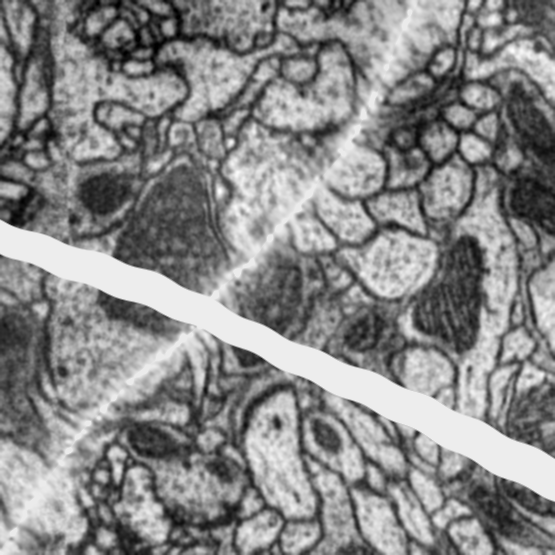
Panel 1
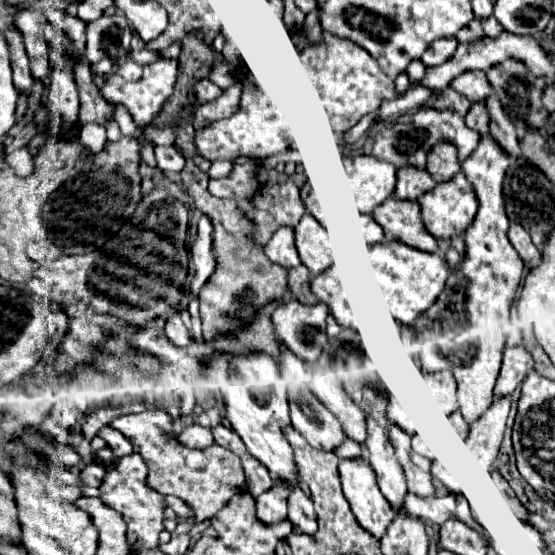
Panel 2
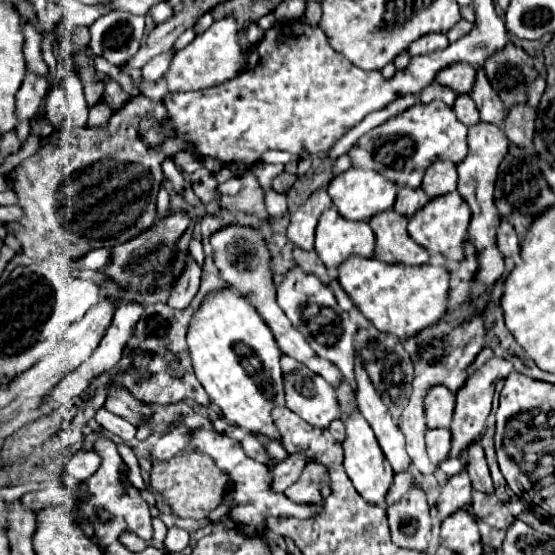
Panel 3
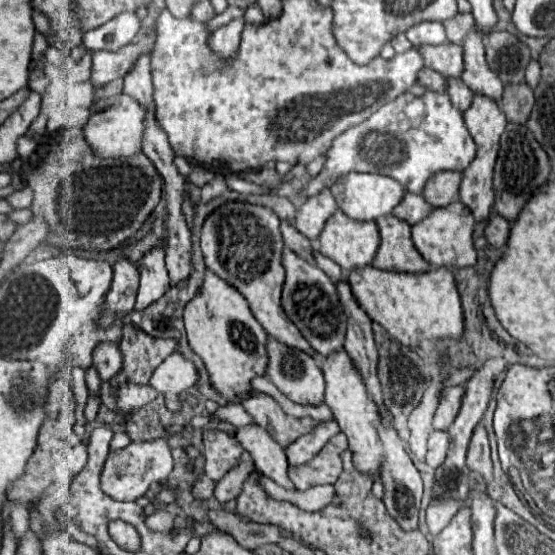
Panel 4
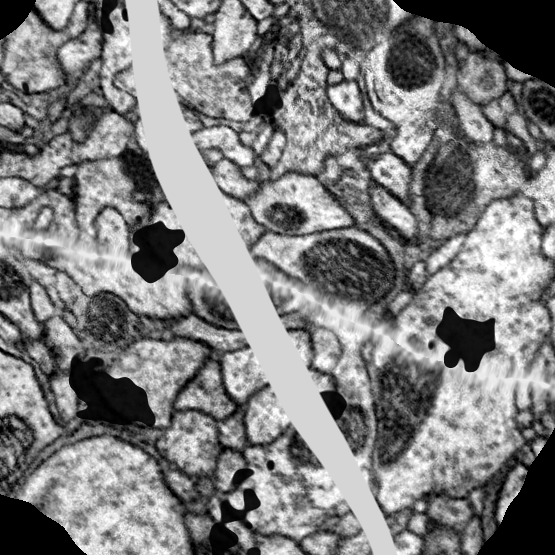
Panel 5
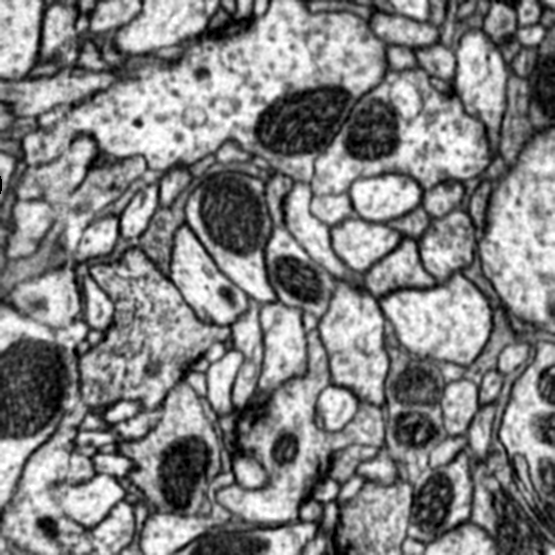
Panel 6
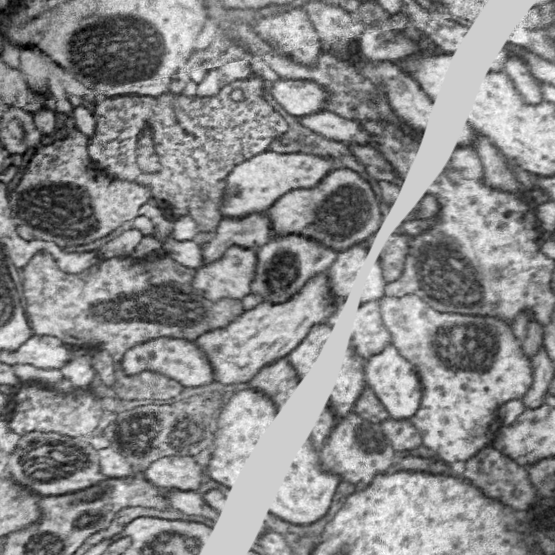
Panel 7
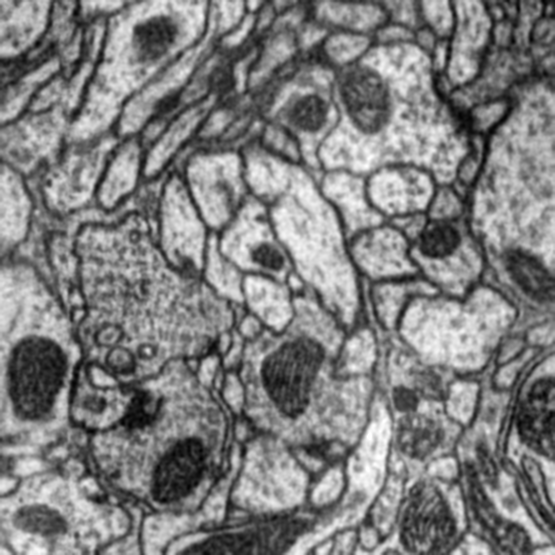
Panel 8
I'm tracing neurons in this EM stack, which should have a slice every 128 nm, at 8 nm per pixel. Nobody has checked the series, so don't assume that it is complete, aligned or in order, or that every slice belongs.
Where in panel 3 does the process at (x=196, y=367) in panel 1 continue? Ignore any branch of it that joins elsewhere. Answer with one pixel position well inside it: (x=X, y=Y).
(x=184, y=293)

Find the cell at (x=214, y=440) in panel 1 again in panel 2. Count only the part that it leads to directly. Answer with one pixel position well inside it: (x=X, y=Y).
(x=199, y=437)

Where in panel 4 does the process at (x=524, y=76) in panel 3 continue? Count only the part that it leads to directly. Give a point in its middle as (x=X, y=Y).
(x=506, y=55)

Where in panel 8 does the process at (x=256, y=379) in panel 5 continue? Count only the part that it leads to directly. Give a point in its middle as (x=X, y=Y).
(x=382, y=254)

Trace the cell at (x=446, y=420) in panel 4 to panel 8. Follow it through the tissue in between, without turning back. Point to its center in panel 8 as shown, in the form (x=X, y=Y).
(x=462, y=401)

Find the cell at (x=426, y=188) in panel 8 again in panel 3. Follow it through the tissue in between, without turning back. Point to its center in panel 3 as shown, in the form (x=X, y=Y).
(x=358, y=195)

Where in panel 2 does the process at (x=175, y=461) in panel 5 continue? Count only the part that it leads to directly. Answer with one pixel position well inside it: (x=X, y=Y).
(x=447, y=211)

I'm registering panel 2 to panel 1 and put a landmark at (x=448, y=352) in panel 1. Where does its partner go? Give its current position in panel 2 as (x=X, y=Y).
(x=455, y=366)

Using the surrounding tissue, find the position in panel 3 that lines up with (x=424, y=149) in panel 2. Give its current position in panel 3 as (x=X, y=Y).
(x=415, y=156)

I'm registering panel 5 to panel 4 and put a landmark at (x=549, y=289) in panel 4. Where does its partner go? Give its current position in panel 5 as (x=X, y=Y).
(x=92, y=491)

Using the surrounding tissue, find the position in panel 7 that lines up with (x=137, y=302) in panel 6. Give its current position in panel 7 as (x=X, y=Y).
(x=212, y=136)

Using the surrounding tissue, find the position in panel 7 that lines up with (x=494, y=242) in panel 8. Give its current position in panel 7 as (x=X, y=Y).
(x=377, y=496)

